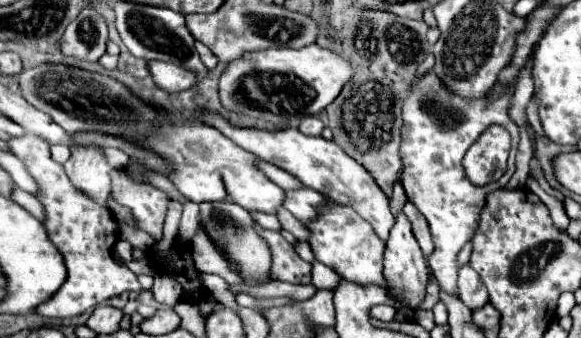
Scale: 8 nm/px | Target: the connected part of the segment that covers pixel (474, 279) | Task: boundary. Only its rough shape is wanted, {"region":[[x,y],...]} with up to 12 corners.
{"region":[[473,268],[459,270],[459,296],[471,310],[489,302],[487,288]]}

